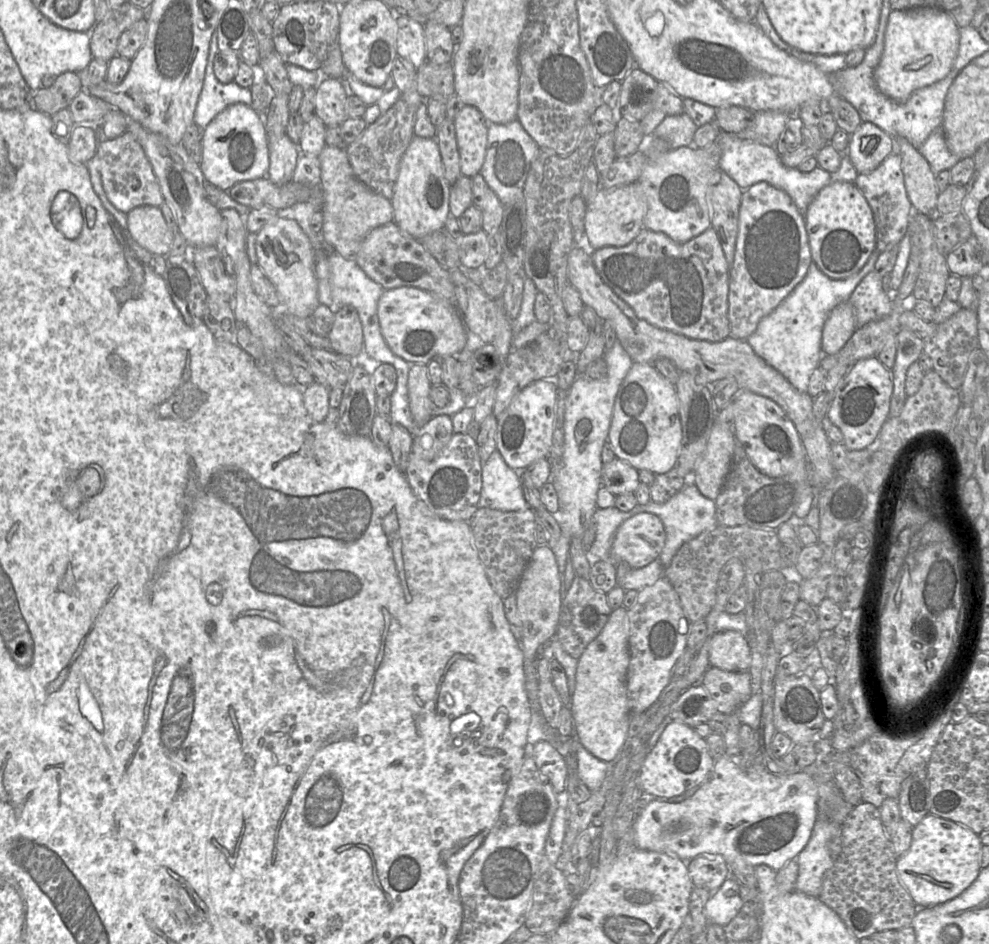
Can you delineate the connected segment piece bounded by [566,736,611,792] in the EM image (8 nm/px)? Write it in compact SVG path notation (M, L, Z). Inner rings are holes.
M575 736L566 740L574 743L579 778L591 792L598 790L605 780L611 762L604 762L592 755Z

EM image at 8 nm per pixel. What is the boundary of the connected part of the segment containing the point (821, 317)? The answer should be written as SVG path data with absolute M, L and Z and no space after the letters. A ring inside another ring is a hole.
M876 249L871 253L863 268L845 279L832 279L825 275L813 262L804 279L767 316L762 318L747 343L768 365L781 373L797 390L807 392L809 378L819 365L822 331L829 313L839 304L849 301L857 285L874 270L882 252Z

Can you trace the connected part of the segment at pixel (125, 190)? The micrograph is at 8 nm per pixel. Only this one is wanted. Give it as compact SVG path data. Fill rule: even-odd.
M126 131L114 139L99 142L96 153L100 162L103 189L117 210L129 213L139 206L160 206L164 202L152 166L141 145L130 132Z

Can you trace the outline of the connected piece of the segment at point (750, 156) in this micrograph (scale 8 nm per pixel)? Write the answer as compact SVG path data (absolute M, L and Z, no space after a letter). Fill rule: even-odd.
M719 132L715 142L721 150L721 157L718 168L724 171L742 190L746 190L759 182L766 182L771 186L787 193L795 206L804 217L810 203L819 191L831 181L842 181L855 183L858 172L853 166L847 152L842 152L840 168L830 174L816 166L812 171L802 173L797 168L789 168L782 164L780 156L774 147L769 147L746 140L737 136L738 133Z

